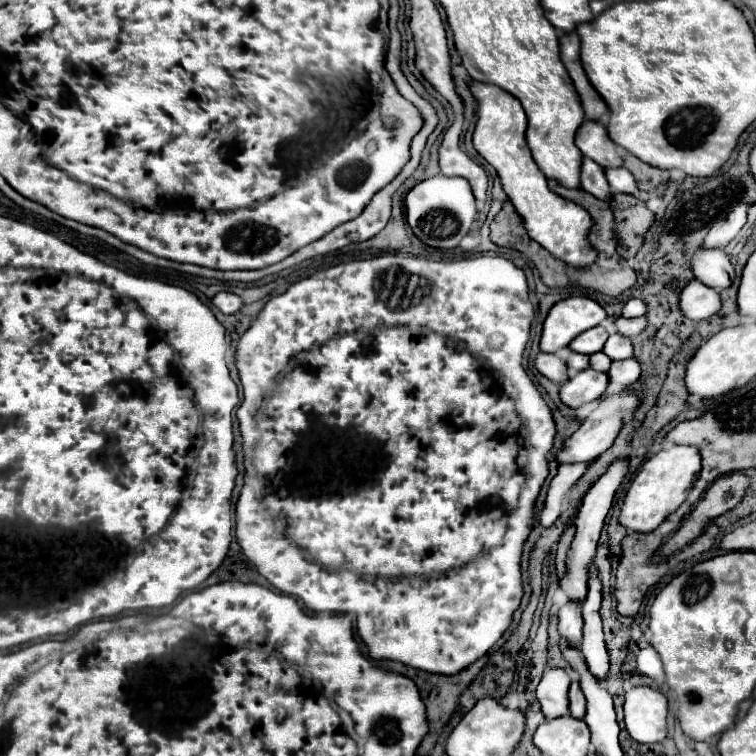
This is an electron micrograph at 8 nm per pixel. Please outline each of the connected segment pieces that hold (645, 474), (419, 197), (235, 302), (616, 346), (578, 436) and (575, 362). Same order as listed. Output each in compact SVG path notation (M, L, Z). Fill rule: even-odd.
M671 445L657 455L649 457L643 465L637 477L633 479L623 507L619 515L619 523L631 531L637 533L649 533L657 529L667 515L677 511L677 507L687 499L689 489L693 487L695 477L701 471L701 455L695 447L685 447L685 445Z
M431 177L415 185L405 197L405 217L411 231L429 247L453 249L467 235L475 219L475 197L471 187L461 177Z
M221 291L213 297L213 303L215 307L219 307L225 315L231 315L231 313L237 313L241 307L243 307L243 299L235 293L227 293L227 291Z
M611 333L609 339L605 341L605 347L601 349L605 355L609 355L611 361L621 361L621 359L629 359L633 357L633 345L627 337L619 335L619 333Z
M619 391L619 393L613 393L605 399L601 399L601 403L597 405L597 409L581 423L581 427L565 439L563 447L557 451L555 459L559 465L563 463L581 463L581 461L593 461L597 459L605 449L611 447L613 439L617 437L621 425L623 425L623 419L625 415L629 415L635 407L639 405L639 397L635 391Z
M569 351L569 353L565 353L565 363L567 363L567 367L569 367L571 373L579 373L579 371L583 371L583 369L589 367L589 357L583 355L583 353Z

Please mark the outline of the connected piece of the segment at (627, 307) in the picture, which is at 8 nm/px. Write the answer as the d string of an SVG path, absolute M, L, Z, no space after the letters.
M629 299L625 305L623 305L623 311L621 315L623 317L641 317L645 313L645 303L641 299Z

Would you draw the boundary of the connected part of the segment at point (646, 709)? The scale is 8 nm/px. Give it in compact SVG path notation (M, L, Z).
M631 687L625 695L625 725L637 743L659 743L667 735L667 699L651 687Z

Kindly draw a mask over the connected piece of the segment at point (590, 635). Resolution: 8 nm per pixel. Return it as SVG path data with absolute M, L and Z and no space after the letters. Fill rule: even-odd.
M589 567L589 581L587 581L587 597L583 603L583 641L581 641L581 651L585 655L585 661L589 665L589 671L599 679L605 681L607 671L609 671L609 655L605 649L603 641L603 631L601 631L601 615L599 615L599 605L601 605L601 577L597 573L597 567Z

